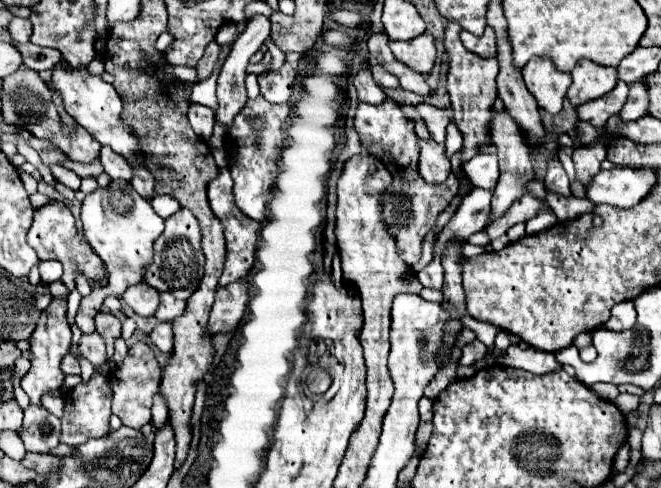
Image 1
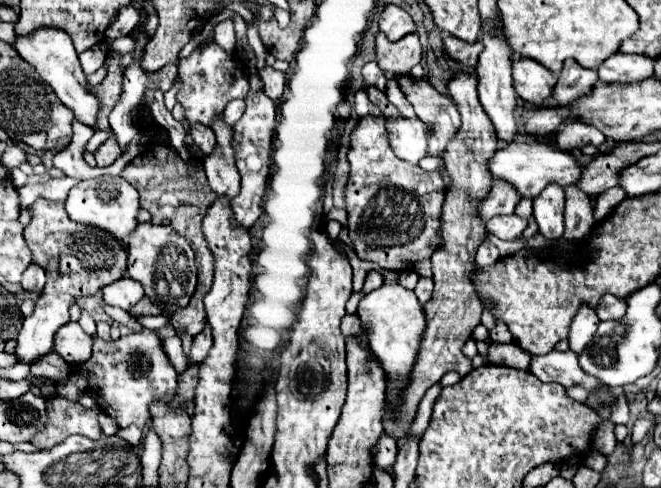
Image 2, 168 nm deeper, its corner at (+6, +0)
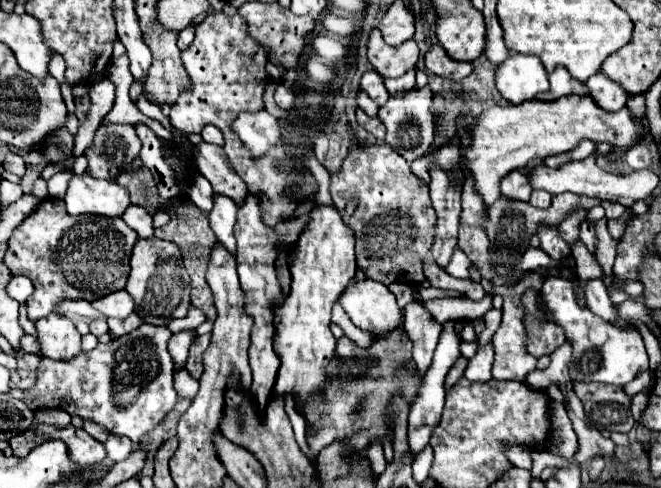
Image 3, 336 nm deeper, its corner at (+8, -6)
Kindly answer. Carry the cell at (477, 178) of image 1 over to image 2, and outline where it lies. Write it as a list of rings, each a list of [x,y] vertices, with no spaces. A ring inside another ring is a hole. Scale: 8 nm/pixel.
[[[512,142],[494,154],[494,160],[490,160],[490,172],[494,178],[514,184],[524,198],[536,198],[548,184],[576,184],[580,180],[582,166],[558,146],[550,146],[546,142]]]

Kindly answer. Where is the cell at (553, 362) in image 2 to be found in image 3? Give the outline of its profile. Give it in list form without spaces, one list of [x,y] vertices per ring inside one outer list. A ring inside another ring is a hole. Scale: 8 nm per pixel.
[[[574,382],[576,396],[582,400],[588,422],[604,432],[628,432],[634,426],[630,414],[630,398],[620,386],[608,386],[602,382]]]

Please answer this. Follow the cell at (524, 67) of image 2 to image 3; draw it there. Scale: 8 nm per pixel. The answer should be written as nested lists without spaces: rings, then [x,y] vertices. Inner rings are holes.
[[[512,54],[496,70],[496,88],[512,104],[536,98],[550,88],[548,74],[536,56]]]

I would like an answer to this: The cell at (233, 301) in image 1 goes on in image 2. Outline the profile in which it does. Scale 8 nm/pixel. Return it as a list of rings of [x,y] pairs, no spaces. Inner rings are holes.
[[[206,326],[198,336],[194,336],[192,350],[190,350],[192,364],[202,364],[210,352],[210,348],[212,348],[212,330],[210,330],[210,326]]]

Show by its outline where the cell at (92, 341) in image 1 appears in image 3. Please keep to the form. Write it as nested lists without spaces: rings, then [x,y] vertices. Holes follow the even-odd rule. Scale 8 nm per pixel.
[[[50,314],[36,322],[40,352],[52,360],[68,360],[82,352],[82,336],[74,322],[62,314]]]

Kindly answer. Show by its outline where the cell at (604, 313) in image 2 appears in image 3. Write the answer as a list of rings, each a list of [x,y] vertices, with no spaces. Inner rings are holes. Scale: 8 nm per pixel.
[[[592,280],[586,284],[586,300],[588,300],[588,310],[592,310],[596,316],[604,318],[610,324],[616,324],[620,320],[616,304],[610,300],[608,290],[602,280]]]

